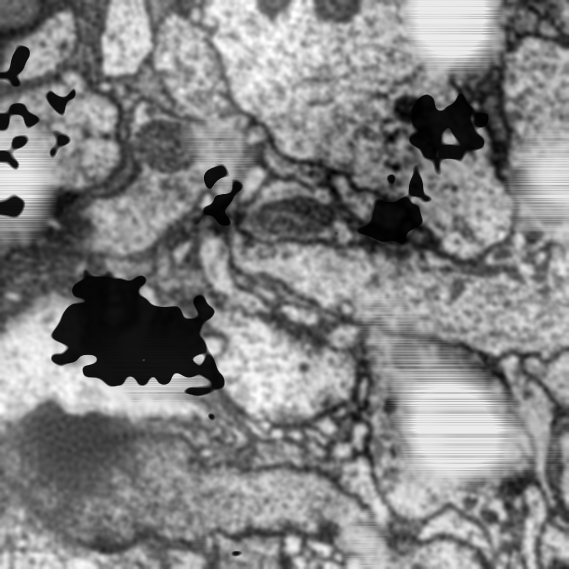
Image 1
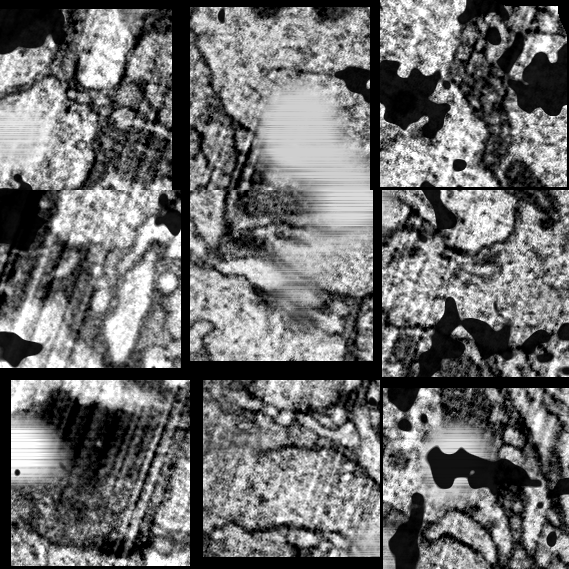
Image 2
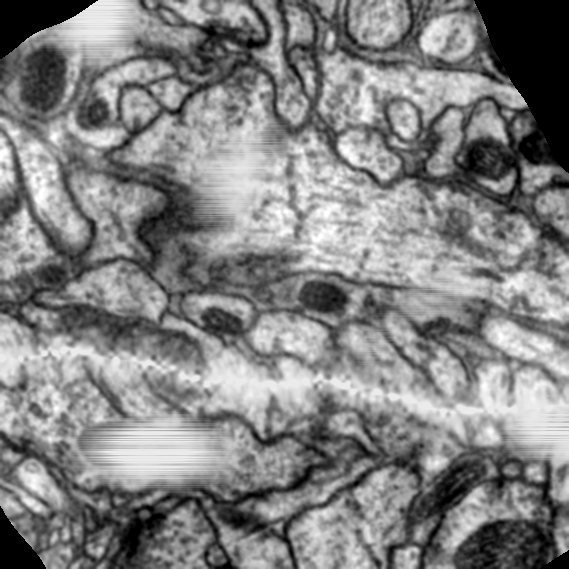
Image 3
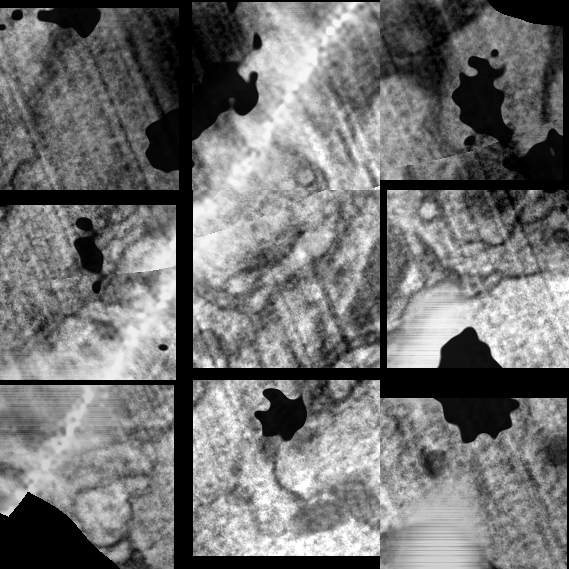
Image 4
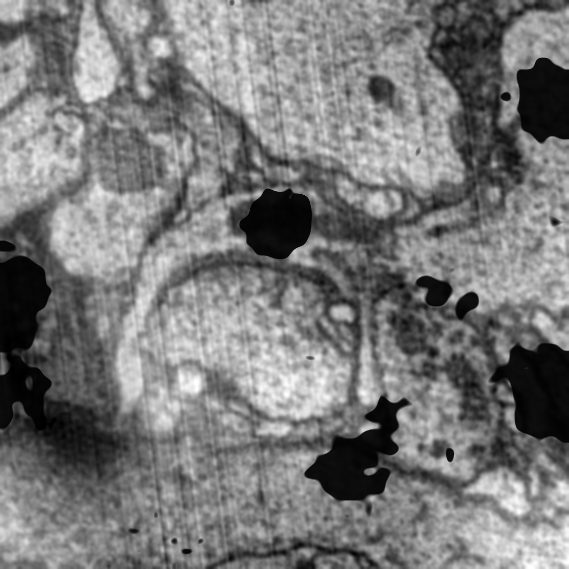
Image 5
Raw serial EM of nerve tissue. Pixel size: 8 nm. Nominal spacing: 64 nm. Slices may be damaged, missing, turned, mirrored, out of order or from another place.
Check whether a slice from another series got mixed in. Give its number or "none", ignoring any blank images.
3

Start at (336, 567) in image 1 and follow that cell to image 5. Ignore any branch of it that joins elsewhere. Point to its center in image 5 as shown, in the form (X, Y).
(328, 564)

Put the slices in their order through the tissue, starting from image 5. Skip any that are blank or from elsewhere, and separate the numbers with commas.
5, 4, 2, 1

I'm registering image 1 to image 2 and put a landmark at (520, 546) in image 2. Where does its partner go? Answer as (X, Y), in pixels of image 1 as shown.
(517, 538)

